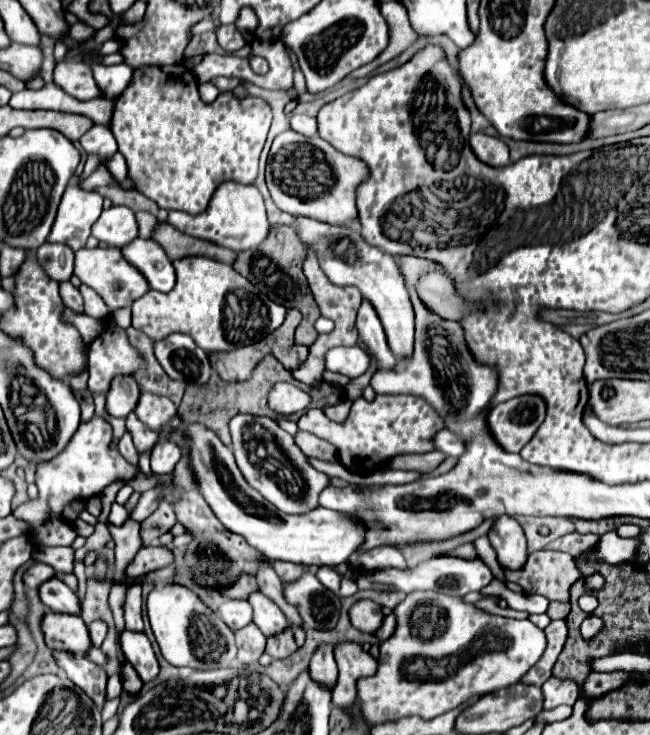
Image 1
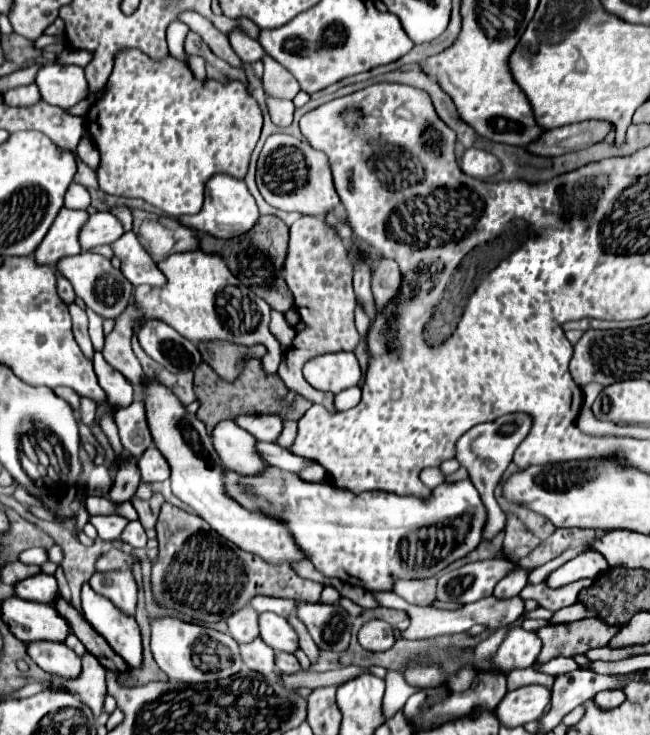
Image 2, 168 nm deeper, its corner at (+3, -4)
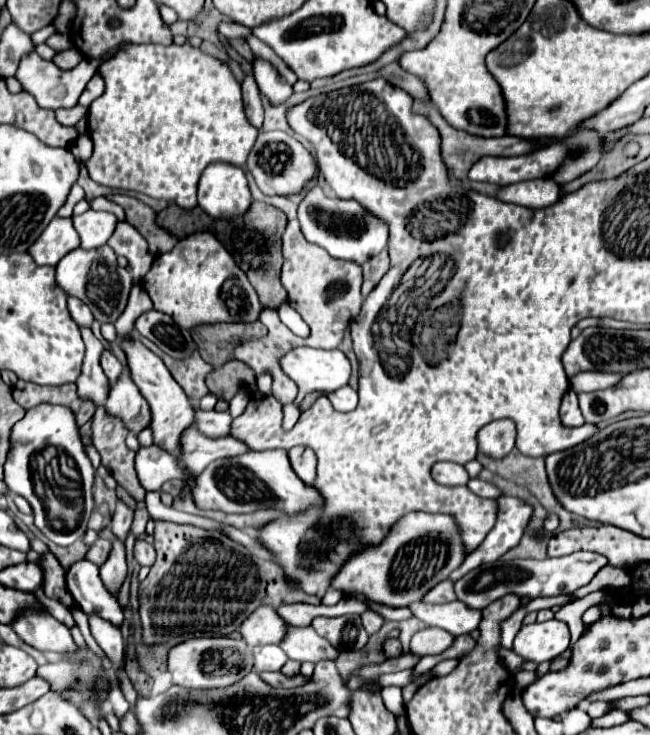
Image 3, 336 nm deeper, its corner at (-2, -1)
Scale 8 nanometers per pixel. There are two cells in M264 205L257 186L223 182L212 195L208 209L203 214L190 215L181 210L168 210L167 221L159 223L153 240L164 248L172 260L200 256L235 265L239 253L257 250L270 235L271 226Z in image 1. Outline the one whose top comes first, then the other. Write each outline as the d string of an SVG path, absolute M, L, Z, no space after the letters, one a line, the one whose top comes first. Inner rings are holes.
M228 181L218 186L203 214L190 215L181 210L168 210L167 222L187 236L201 238L225 249L243 253L245 250L257 250L270 235L271 226L264 205L263 196L257 186Z
M167 221L159 223L153 234L153 240L164 248L172 260L200 256L218 260L223 264L235 265L239 257L239 253L235 250L225 249L214 242L201 240L201 238L187 236L179 230L175 230Z

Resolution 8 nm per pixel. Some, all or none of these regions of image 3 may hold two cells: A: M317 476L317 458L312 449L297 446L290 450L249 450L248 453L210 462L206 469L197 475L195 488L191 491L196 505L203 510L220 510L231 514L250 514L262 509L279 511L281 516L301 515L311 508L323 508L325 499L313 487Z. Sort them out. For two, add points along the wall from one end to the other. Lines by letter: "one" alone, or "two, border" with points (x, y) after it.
A: two, border (287, 450), (291, 468), (306, 483), (312, 484)

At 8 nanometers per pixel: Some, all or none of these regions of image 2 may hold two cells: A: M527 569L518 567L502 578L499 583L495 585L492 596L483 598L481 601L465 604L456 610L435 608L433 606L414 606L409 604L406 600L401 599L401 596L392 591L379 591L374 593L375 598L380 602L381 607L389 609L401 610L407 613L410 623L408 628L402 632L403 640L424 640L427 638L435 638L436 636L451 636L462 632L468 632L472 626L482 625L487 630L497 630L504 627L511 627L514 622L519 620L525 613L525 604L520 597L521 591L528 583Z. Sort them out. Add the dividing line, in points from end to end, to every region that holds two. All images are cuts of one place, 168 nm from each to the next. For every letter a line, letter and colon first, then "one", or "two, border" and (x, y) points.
A: two, border (491, 596), (498, 598), (519, 596)

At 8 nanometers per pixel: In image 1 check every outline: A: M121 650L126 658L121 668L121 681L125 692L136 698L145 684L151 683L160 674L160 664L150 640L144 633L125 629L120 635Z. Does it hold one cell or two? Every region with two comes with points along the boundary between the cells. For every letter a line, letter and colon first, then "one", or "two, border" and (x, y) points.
A: two, border (126, 661), (136, 672), (145, 683)

